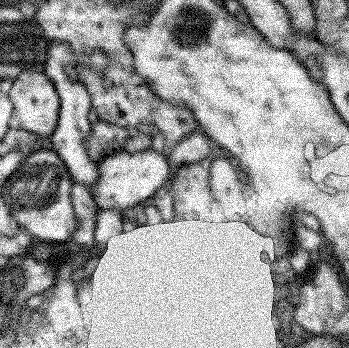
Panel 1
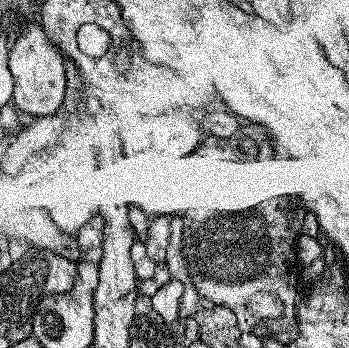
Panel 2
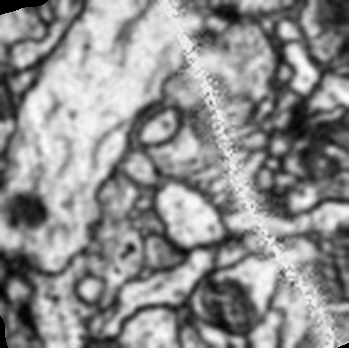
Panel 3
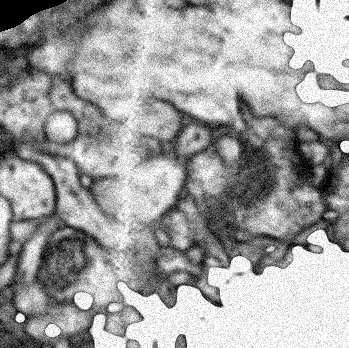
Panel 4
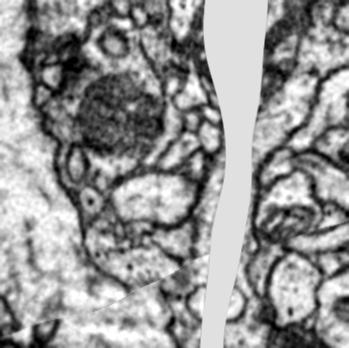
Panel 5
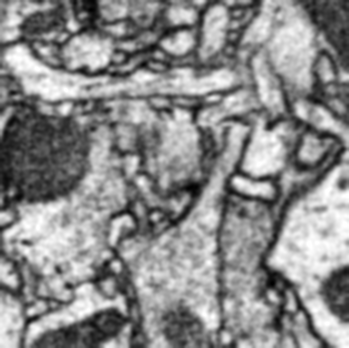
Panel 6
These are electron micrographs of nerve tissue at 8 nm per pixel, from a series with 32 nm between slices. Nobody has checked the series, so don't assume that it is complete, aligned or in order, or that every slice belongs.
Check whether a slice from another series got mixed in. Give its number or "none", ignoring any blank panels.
6

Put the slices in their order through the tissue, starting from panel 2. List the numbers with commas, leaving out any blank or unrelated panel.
2, 5, 4, 3, 1

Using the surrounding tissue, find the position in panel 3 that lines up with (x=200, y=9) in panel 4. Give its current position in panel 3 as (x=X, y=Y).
(x=10, y=144)

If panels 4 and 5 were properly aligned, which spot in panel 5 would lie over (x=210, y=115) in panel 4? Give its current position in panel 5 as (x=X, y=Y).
(x=70, y=205)

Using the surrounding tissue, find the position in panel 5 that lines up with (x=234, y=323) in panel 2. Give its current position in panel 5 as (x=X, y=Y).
(x=145, y=37)

